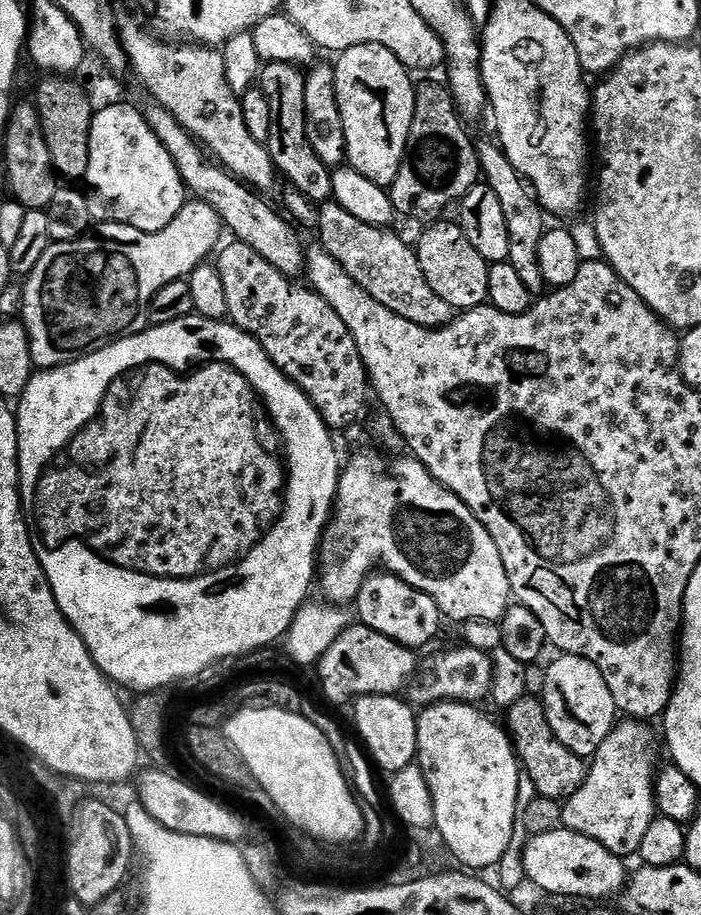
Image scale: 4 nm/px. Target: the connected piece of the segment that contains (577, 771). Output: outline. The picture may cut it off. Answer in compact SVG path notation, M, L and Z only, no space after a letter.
M521 698L507 709L506 731L515 747L523 771L528 772L536 787L537 796L545 796L559 802L568 800L584 784L588 776L585 761L575 756L554 734L544 713L544 705L536 698Z

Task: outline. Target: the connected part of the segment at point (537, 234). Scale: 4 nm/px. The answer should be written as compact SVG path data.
M481 143L478 148L482 180L490 190L494 190L498 198L498 206L502 206L502 218L506 218L506 230L510 238L507 263L512 264L514 270L518 270L518 278L522 278L522 282L526 282L528 289L536 294L539 293L539 288L545 287L536 255L546 231L546 223L544 224L546 213L541 208L535 191L529 187L524 177L518 174L518 170L514 170L514 166L506 158L504 149L495 143L492 144Z

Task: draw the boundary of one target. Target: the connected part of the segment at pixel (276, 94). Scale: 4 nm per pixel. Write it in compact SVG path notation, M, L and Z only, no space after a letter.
M265 63L260 69L258 87L270 106L270 134L266 145L277 173L289 180L291 187L307 200L320 206L332 200L332 172L314 154L306 138L305 73L294 64Z

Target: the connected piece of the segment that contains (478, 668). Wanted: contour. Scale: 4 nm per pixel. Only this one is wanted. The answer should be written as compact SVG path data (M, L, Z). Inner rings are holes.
M452 648L449 652L436 652L419 661L416 675L412 677L406 689L406 699L413 706L441 704L443 700L458 700L461 704L475 705L492 691L492 658L480 648Z

